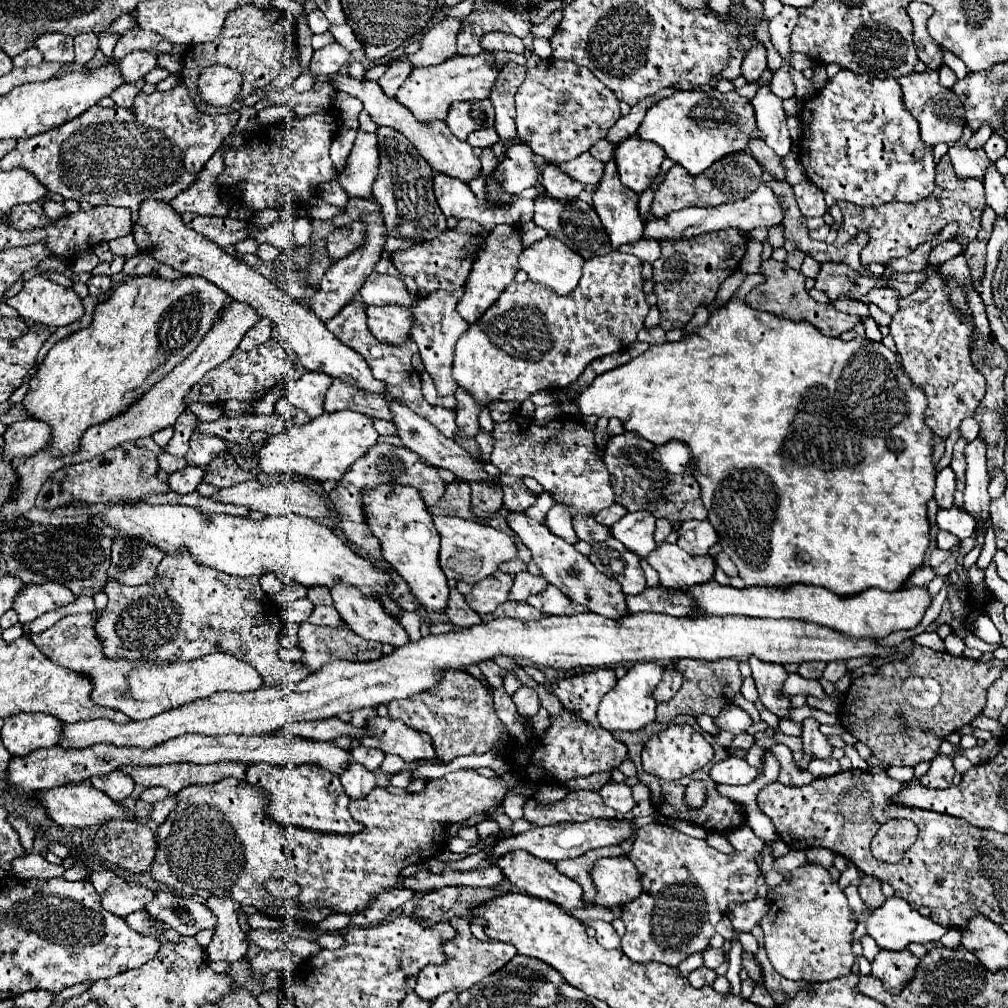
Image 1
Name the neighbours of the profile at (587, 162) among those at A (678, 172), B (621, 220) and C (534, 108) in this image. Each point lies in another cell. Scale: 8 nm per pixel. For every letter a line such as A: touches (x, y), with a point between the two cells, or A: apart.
A: apart
B: touches (601, 176)
C: touches (573, 158)

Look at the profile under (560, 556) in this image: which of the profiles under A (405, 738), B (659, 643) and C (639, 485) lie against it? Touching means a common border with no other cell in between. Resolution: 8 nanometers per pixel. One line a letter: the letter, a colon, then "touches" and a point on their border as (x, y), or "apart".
A: apart
B: touches (605, 616)
C: apart

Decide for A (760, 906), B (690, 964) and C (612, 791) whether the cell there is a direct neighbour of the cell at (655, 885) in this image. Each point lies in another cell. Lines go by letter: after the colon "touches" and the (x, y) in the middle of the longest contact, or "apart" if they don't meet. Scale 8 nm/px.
A: touches (738, 901)
B: touches (689, 955)
C: apart

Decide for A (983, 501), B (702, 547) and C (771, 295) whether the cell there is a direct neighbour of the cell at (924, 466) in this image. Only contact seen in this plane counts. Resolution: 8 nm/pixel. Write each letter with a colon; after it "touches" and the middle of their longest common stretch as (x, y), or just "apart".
A: apart
B: touches (714, 528)
C: touches (789, 318)

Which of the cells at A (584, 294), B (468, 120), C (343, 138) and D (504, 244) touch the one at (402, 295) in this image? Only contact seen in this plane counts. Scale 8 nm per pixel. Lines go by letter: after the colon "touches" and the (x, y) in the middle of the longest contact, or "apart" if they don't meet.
A: apart
B: apart
C: apart
D: apart

